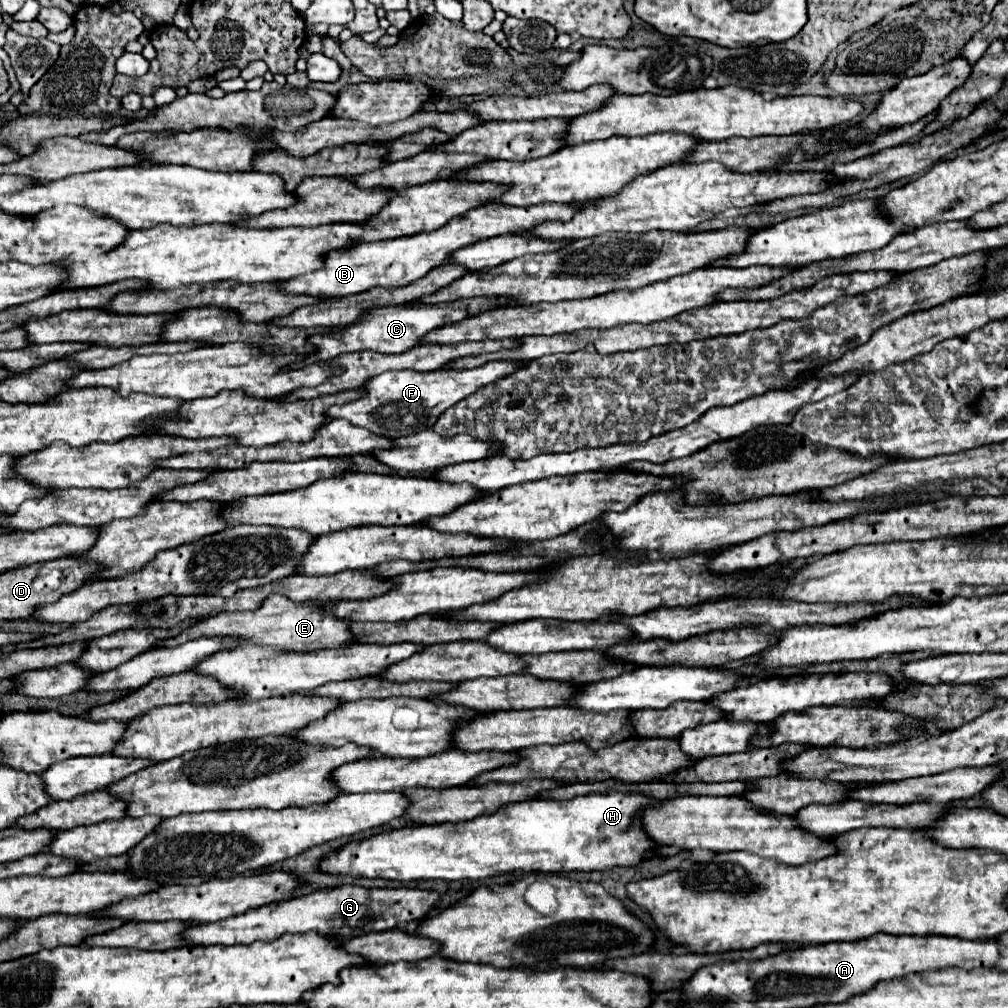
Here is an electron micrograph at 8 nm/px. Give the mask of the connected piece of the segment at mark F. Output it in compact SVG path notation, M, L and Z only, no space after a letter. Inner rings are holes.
M490 361L486 365L474 367L474 369L442 369L442 371L388 371L382 373L374 379L370 379L364 389L368 391L366 397L346 403L346 405L334 405L328 409L328 417L330 419L346 419L352 425L358 427L366 427L372 429L378 435L388 435L388 437L400 437L400 435L414 435L416 431L424 431L424 429L432 429L432 425L436 423L436 419L452 405L456 405L458 401L466 399L468 395L472 395L474 391L478 391L480 387L486 387L488 383L494 383L496 379L504 379L504 375L512 375L512 371L526 367L526 361Z

